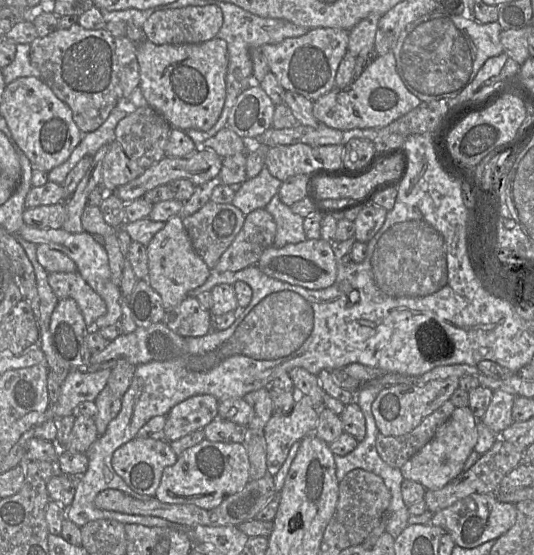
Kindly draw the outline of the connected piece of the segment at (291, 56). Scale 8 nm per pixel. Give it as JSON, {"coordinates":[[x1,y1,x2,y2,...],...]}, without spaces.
{"coordinates":[[330,27,309,30,304,35,286,38,277,44,260,47,270,71,285,90,296,92,314,101,335,87,338,66,348,51,349,32]]}

